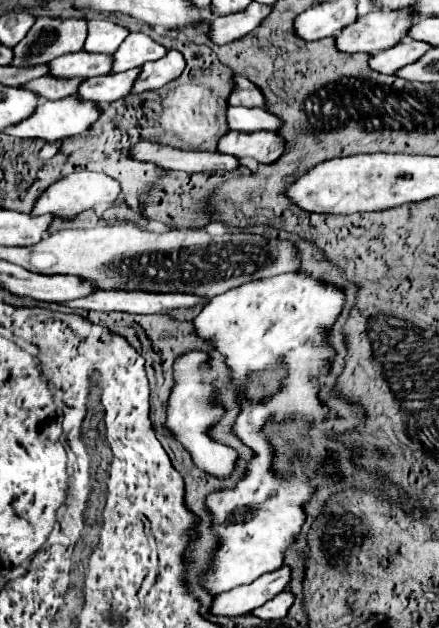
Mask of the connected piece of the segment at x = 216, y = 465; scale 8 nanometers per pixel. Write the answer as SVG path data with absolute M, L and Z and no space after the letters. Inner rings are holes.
M189 352L177 358L175 366L175 388L167 406L167 428L173 432L177 442L181 442L193 456L195 464L213 474L227 476L235 464L235 452L229 446L221 446L207 436L209 426L213 426L221 416L223 408L211 400L211 378L207 372L207 354L205 352Z

